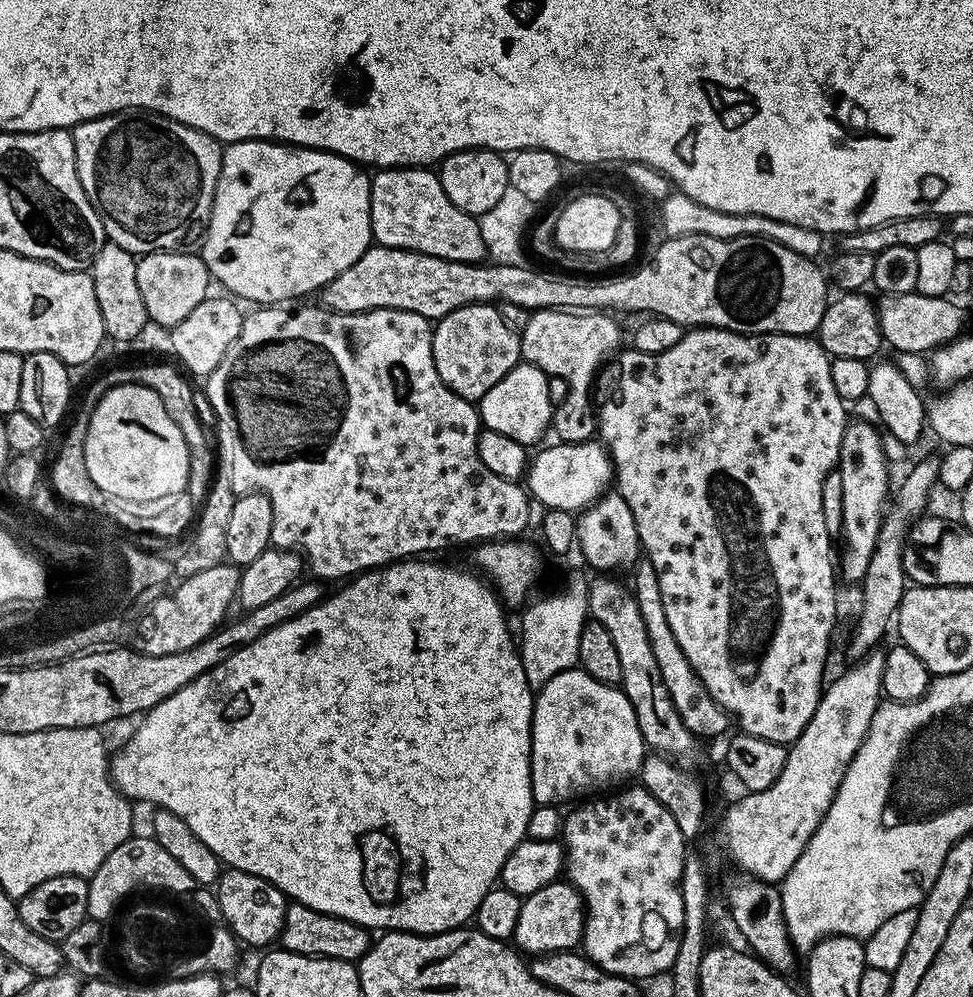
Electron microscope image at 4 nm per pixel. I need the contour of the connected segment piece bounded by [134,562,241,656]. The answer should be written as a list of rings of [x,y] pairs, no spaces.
[[[231,562],[212,564],[193,576],[188,576],[176,588],[176,593],[165,594],[147,609],[144,621],[140,624],[140,637],[134,643],[135,651],[151,656],[158,654],[178,654],[190,650],[198,642],[212,635],[225,623],[224,615],[236,600],[240,585],[241,569]]]

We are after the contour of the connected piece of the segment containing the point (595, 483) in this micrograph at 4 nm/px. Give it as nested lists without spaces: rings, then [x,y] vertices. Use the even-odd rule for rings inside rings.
[[[596,440],[572,444],[556,442],[553,445],[541,447],[538,450],[541,451],[531,457],[524,476],[525,487],[535,501],[538,499],[544,504],[545,509],[562,509],[571,513],[583,511],[613,483],[611,456],[607,448]]]

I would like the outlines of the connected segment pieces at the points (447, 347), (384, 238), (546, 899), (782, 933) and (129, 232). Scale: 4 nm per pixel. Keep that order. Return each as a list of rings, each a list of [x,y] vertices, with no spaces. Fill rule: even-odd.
[[[471,304],[435,321],[432,349],[434,366],[438,366],[442,382],[454,394],[473,402],[479,402],[491,388],[498,386],[522,360],[518,332],[503,320],[499,307],[492,304]]]
[[[424,166],[381,168],[375,175],[371,177],[370,222],[377,245],[405,248],[467,264],[479,264],[485,259],[486,249],[477,217],[458,210],[458,206],[446,198],[446,190],[442,190],[442,182],[435,171]]]
[[[558,878],[554,883],[542,886],[542,890],[534,890],[534,894],[521,899],[518,926],[514,926],[512,940],[521,953],[532,958],[553,952],[573,951],[584,939],[585,915],[580,891]]]
[[[740,878],[728,888],[728,912],[745,940],[747,947],[756,959],[763,960],[773,972],[788,974],[796,964],[798,953],[792,947],[788,937],[788,927],[784,924],[784,912],[781,911],[780,890],[775,883],[755,878]]]
[[[137,111],[135,114],[117,114],[115,116],[100,116],[96,120],[87,120],[71,129],[74,142],[74,154],[76,155],[76,169],[78,178],[82,182],[82,190],[86,190],[88,200],[94,206],[98,218],[104,227],[105,237],[111,243],[122,246],[133,254],[146,252],[183,252],[191,249],[191,244],[199,245],[204,238],[204,231],[208,229],[212,203],[214,202],[214,190],[218,186],[218,174],[220,163],[224,157],[221,141],[213,136],[207,136],[202,130],[194,130],[182,122],[174,122],[165,116],[157,116],[154,112]]]

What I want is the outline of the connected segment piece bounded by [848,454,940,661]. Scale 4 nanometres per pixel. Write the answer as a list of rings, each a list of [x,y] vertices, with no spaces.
[[[928,456],[920,460],[904,476],[900,489],[895,489],[894,501],[885,511],[884,521],[880,524],[878,542],[874,546],[874,554],[870,554],[870,566],[866,566],[864,579],[859,581],[860,613],[856,616],[856,625],[852,628],[852,637],[848,640],[848,652],[853,661],[863,660],[876,644],[888,632],[888,623],[893,623],[906,591],[904,575],[904,545],[909,531],[917,520],[925,515],[924,507],[928,504],[928,495],[932,487],[937,487],[940,479],[940,456]]]

